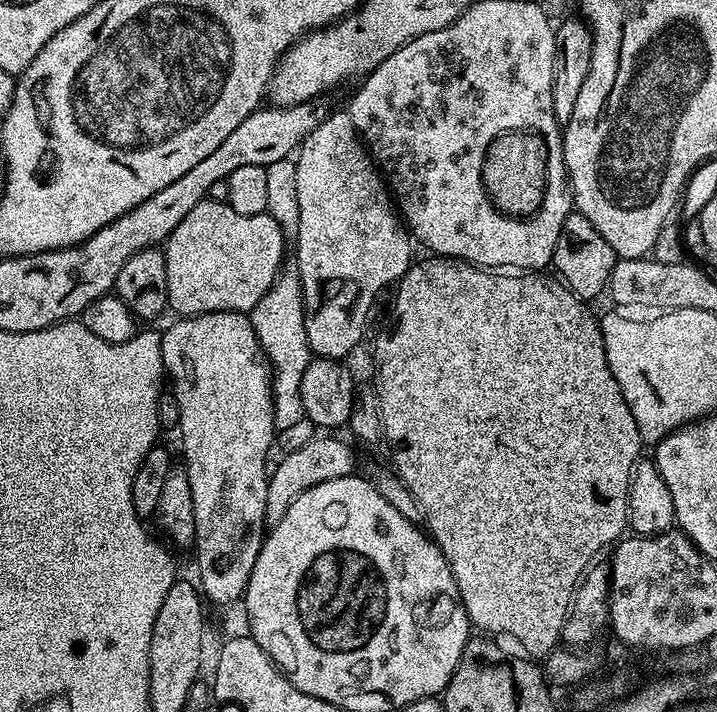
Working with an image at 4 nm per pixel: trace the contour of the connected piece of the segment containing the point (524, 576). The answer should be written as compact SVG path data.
M435 254L429 255L427 258L429 260L417 259L395 285L396 317L392 320L392 329L376 344L376 385L374 385L374 391L380 398L384 440L386 445L388 444L389 450L392 451L393 465L391 464L391 467L399 476L400 481L406 486L406 490L410 490L410 494L415 498L416 503L420 505L420 509L424 511L423 523L426 525L432 539L435 540L436 545L440 547L441 554L446 558L446 562L454 574L454 582L458 586L458 594L464 604L471 627L473 629L489 628L492 632L509 632L525 648L523 651L529 657L543 658L561 643L562 626L566 622L566 614L572 601L572 595L579 586L580 581L584 579L585 572L588 571L593 561L599 557L596 555L607 544L609 546L615 545L625 535L628 528L628 487L630 486L632 470L636 467L636 461L641 459L642 456L642 452L640 452L640 448L642 449L640 428L634 422L634 414L630 414L630 406L626 406L626 398L622 398L622 390L606 362L606 346L600 333L599 319L592 315L589 305L585 301L568 289L567 284L556 288L556 284L548 284L548 280L532 280L532 276L528 276L528 280L500 280L500 276L488 276L485 274L483 267L470 264L467 260L457 260L451 256L438 256Z

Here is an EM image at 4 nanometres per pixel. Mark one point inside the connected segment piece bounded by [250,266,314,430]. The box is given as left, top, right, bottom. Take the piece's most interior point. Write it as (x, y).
(278, 320)

